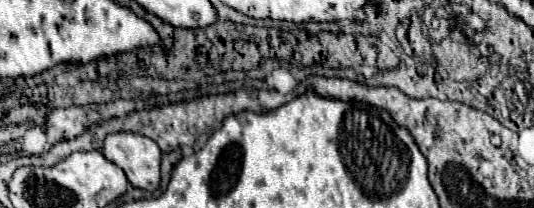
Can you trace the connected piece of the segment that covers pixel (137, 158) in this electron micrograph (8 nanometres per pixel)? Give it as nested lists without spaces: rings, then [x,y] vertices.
[[[111,133],[105,137],[103,155],[119,165],[133,187],[155,191],[159,187],[161,149],[149,137],[139,133]]]

